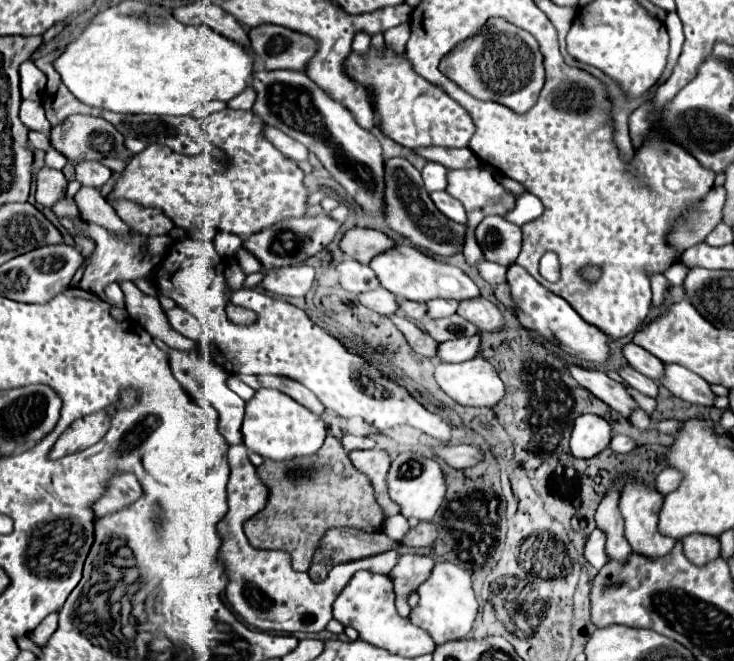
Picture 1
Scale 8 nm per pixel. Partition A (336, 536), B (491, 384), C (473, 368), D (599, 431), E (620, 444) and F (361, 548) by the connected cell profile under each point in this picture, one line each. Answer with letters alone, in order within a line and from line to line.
A F
B C
D
E

